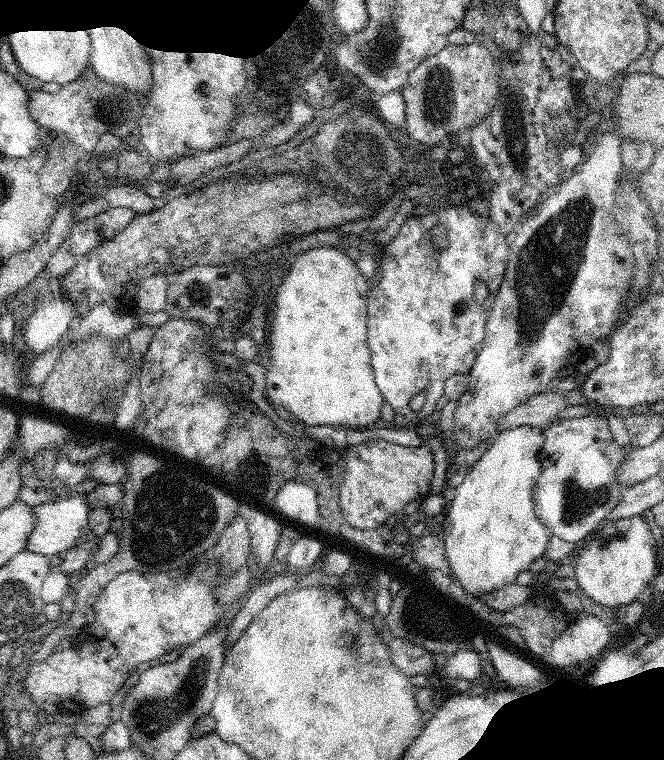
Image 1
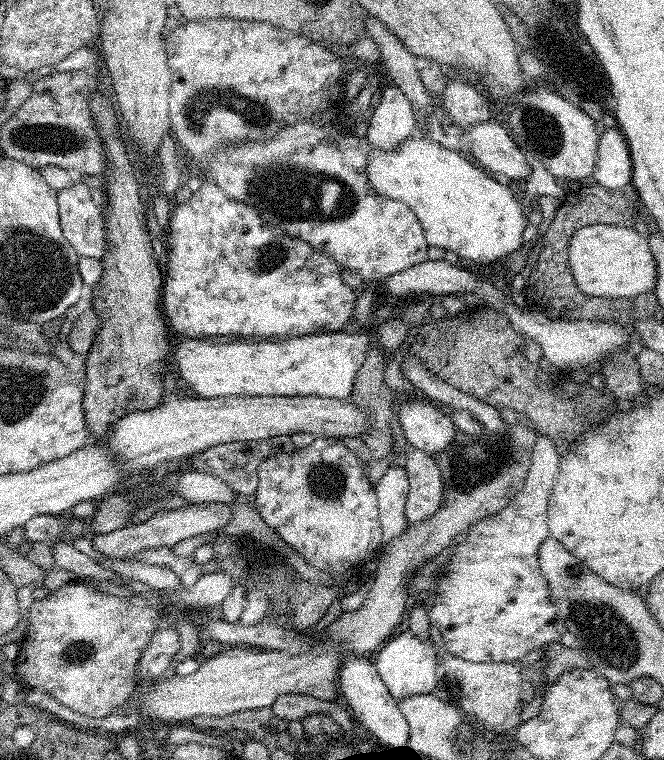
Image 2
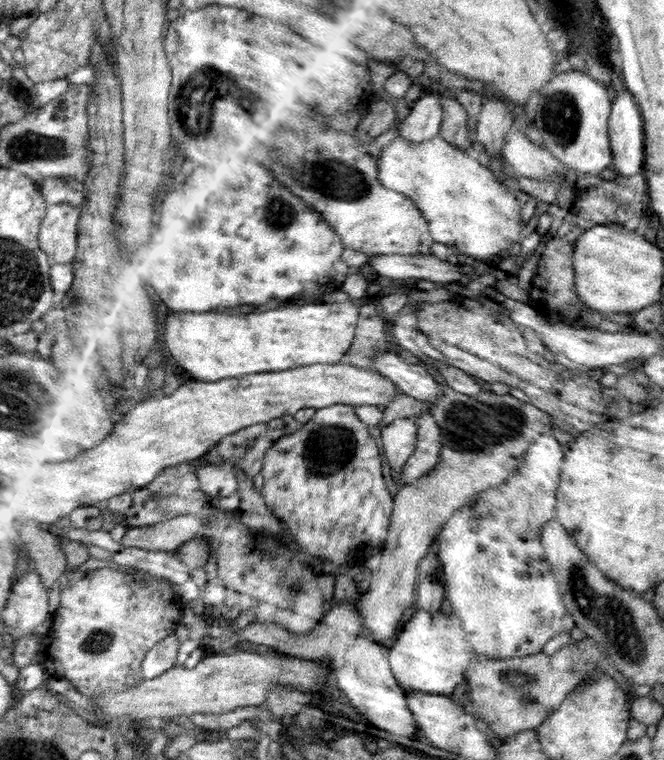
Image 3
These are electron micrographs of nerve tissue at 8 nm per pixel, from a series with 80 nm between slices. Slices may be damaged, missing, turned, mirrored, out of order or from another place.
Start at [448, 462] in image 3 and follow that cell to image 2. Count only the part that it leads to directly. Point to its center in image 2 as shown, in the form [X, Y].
[483, 469]

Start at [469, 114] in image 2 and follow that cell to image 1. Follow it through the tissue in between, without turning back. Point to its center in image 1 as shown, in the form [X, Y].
[638, 464]

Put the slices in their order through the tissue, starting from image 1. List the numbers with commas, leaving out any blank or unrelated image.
1, 2, 3

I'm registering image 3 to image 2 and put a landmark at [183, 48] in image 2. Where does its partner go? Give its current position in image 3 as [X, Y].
[186, 43]

